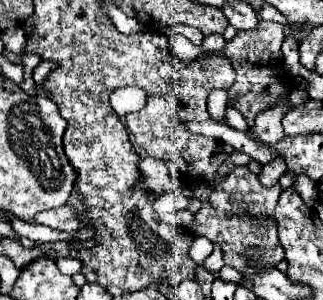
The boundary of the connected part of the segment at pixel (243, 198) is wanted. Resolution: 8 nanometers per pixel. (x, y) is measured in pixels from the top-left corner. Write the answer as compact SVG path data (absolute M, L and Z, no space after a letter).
M235 167L227 179L213 189L209 203L203 203L203 209L195 215L189 231L219 243L223 261L235 267L241 275L243 271L251 275L251 271L259 271L259 267L275 267L279 261L283 261L283 247L279 243L277 223L273 217L279 195L279 185L267 189L247 167Z

